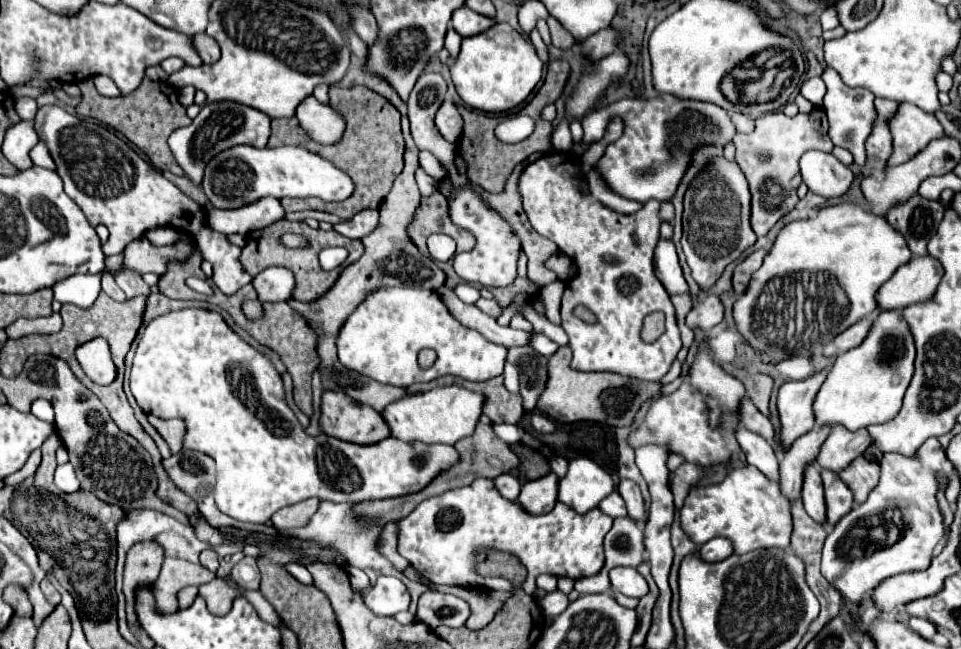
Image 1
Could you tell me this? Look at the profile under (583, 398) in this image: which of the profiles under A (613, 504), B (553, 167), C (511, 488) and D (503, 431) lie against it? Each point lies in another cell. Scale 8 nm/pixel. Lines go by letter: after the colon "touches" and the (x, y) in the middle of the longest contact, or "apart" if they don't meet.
A: apart
B: touches (606, 371)
C: apart
D: apart

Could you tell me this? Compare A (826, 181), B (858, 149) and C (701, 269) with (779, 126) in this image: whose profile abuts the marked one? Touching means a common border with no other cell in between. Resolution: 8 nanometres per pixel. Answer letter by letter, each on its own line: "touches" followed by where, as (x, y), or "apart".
A: touches (804, 153)
B: touches (827, 126)
C: touches (750, 195)

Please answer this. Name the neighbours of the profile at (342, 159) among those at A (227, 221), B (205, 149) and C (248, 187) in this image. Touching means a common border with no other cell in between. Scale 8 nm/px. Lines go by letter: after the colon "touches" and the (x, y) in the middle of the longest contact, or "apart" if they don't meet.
A: touches (282, 206)
B: touches (270, 132)
C: touches (330, 161)

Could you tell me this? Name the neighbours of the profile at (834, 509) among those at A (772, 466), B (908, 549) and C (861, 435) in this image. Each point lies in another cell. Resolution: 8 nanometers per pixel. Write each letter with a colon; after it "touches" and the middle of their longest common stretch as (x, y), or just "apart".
A: apart
B: touches (842, 517)
C: touches (830, 470)

